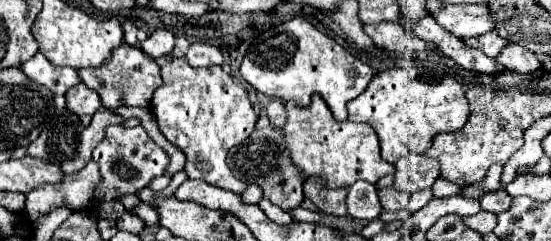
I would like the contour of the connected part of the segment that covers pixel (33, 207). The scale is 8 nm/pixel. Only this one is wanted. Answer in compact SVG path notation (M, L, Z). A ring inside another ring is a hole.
M90 160L80 172L65 174L62 182L44 188L36 188L26 194L26 214L32 222L38 216L46 214L50 208L66 204L70 210L86 210L92 204L92 192L100 182L100 168L94 160Z

